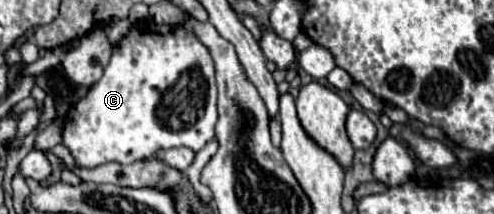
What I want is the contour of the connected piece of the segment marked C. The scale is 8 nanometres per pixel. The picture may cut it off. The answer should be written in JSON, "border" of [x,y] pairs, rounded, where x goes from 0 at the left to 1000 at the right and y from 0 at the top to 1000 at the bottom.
{"border":[[[289,107],[229,210],[225,276],[180,435],[132,537],[128,678],[148,715],[160,771],[196,780],[221,752],[273,762],[322,696],[383,687],[407,706],[427,650],[439,575],[439,397],[427,238],[374,117]]]}

